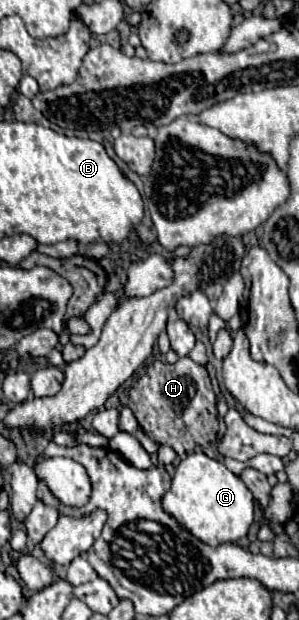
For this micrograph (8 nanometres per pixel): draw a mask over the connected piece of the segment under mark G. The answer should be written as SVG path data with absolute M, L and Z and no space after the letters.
M192 453L182 459L172 477L170 491L162 499L162 507L194 537L212 547L246 537L254 521L254 499L244 481L226 465L204 453Z

